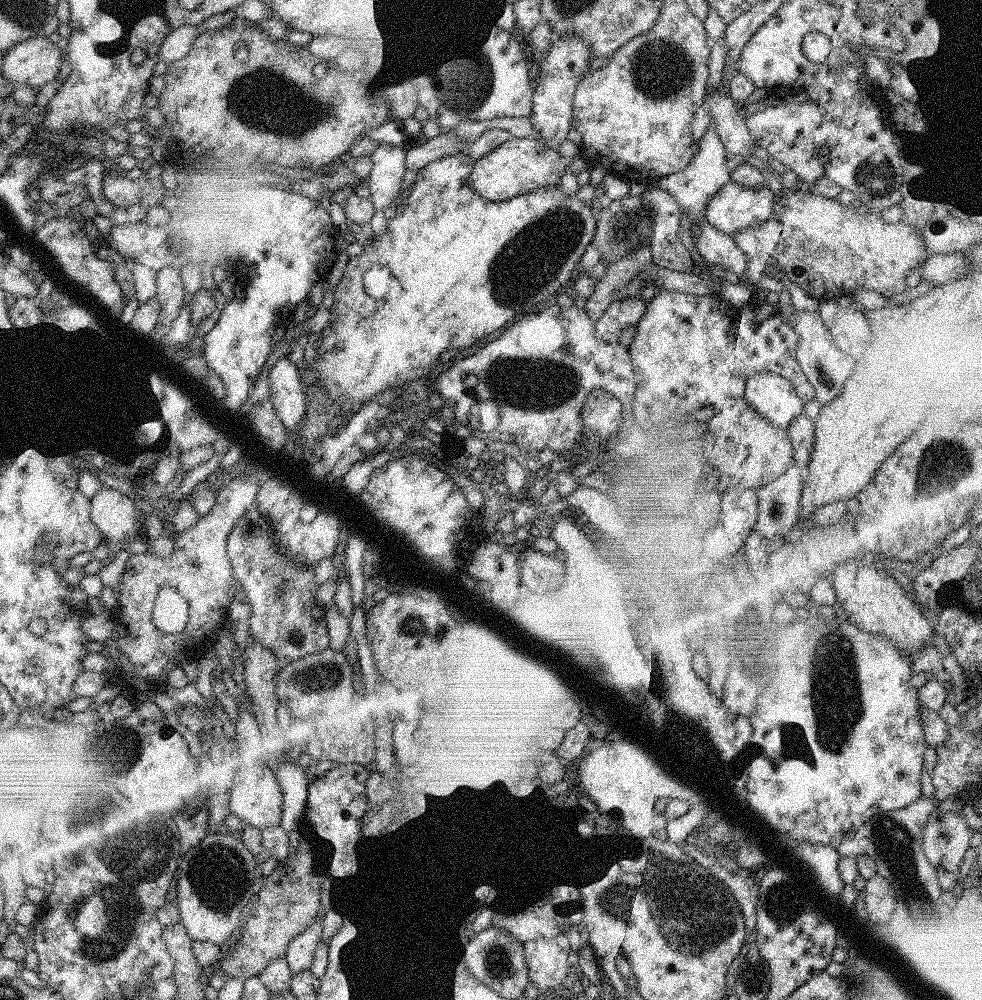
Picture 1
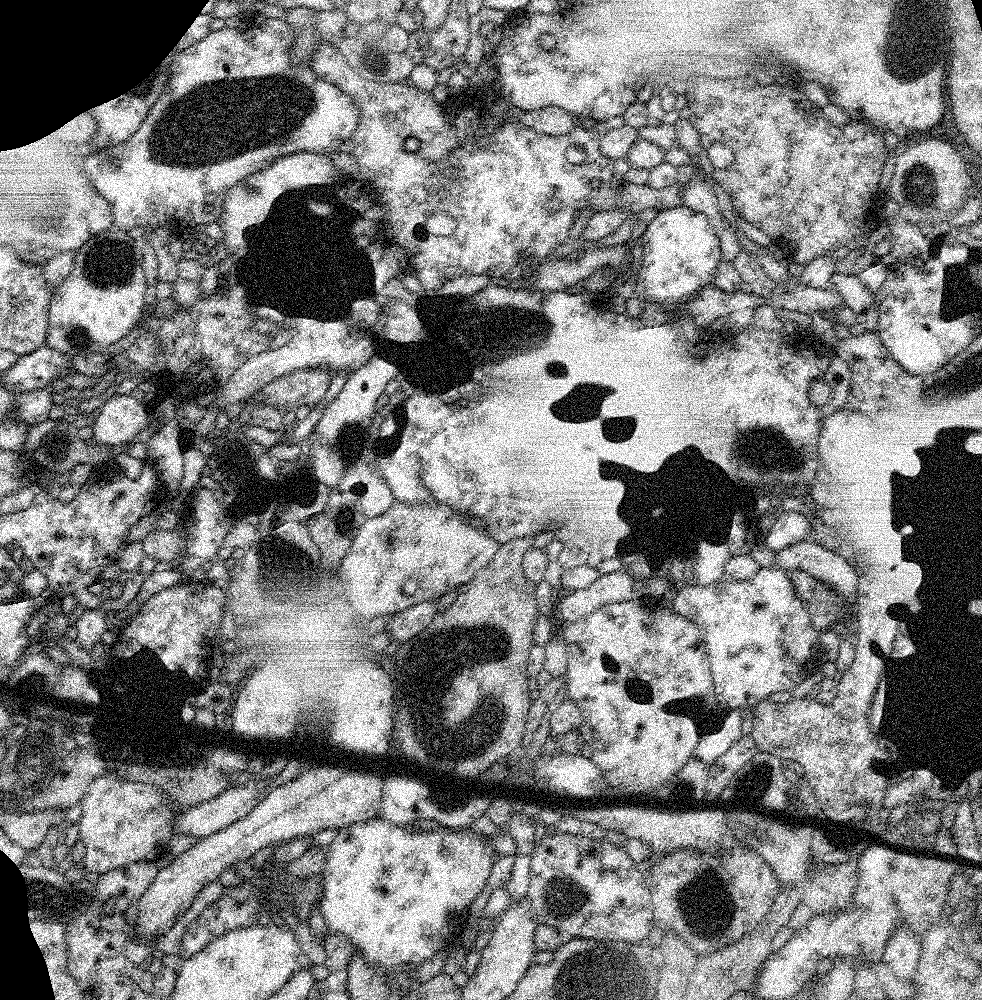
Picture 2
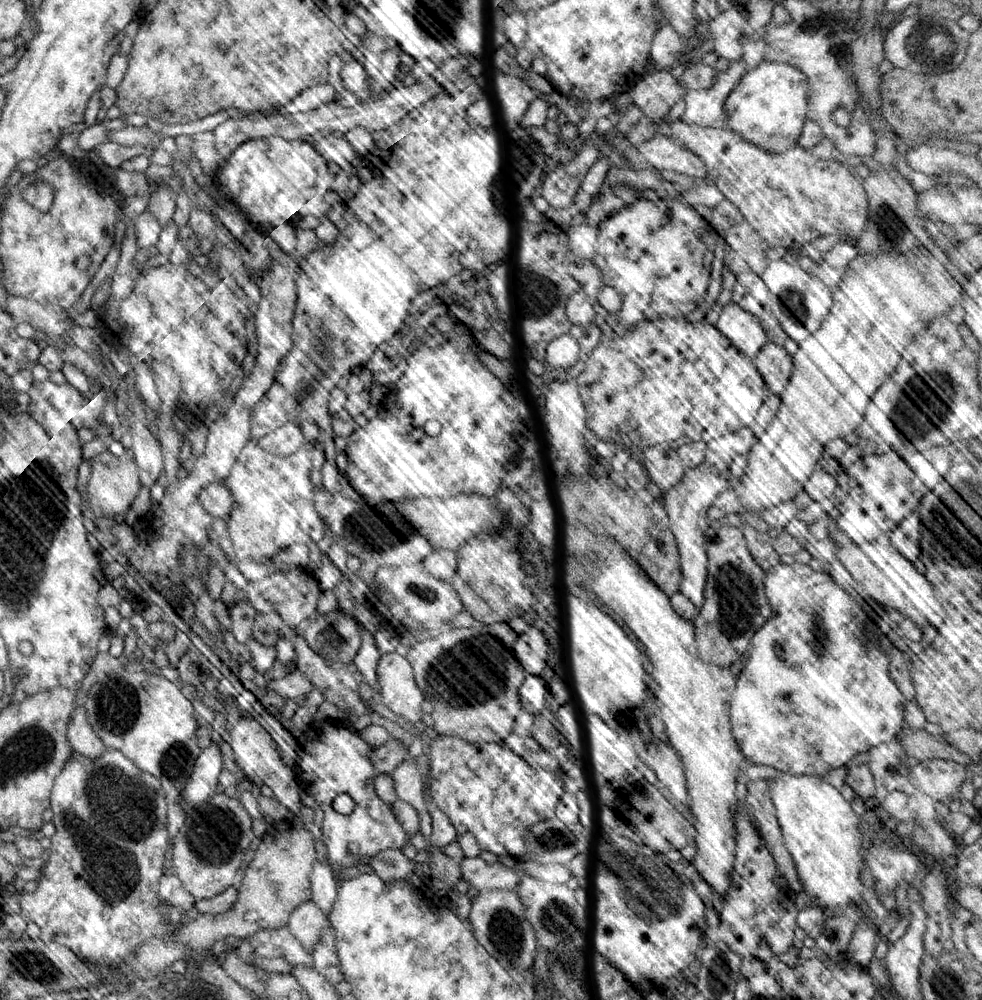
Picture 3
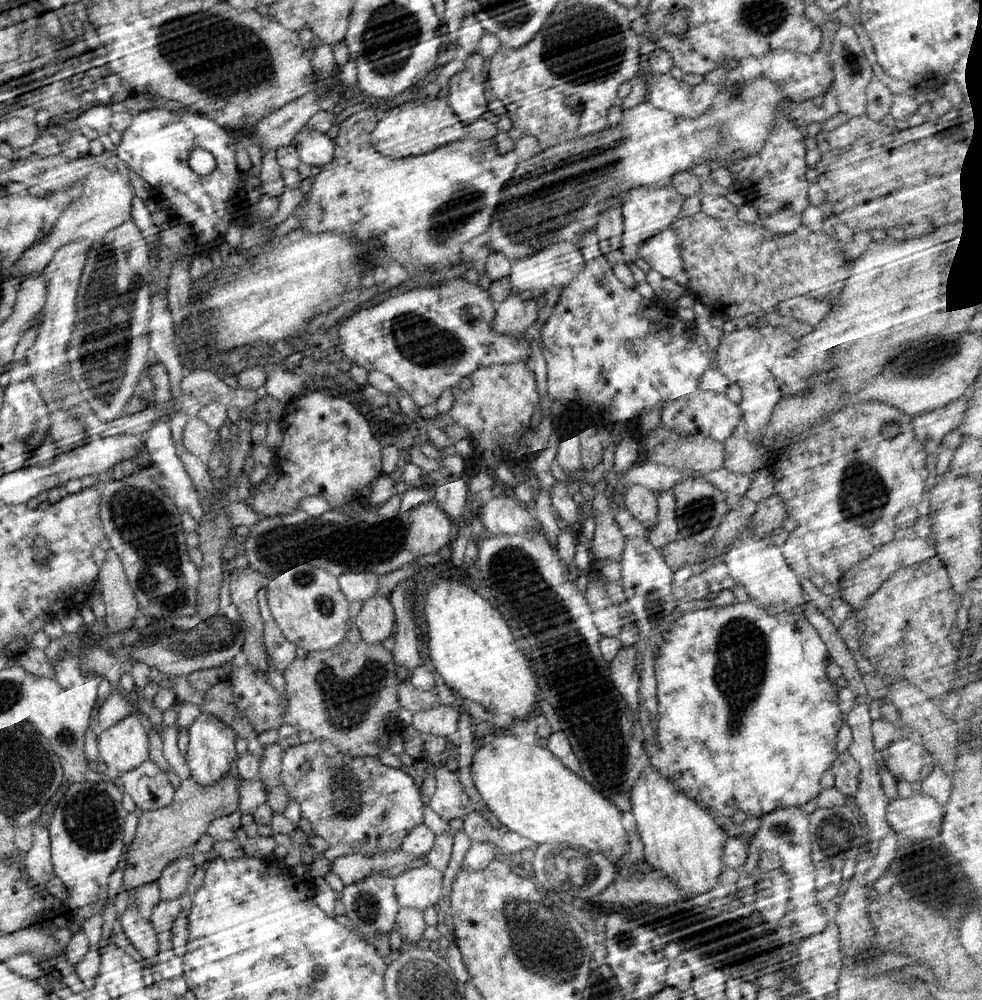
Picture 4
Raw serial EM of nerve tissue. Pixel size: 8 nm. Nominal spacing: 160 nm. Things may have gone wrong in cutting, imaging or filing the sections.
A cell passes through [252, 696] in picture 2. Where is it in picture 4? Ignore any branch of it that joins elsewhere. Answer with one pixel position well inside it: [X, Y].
[529, 790]

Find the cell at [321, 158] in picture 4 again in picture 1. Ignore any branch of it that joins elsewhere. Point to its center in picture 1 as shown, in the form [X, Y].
[388, 162]

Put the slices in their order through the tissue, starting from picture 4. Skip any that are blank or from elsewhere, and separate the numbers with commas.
4, 1, 3, 2

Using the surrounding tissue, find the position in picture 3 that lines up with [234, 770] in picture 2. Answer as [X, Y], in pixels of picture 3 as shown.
[646, 807]

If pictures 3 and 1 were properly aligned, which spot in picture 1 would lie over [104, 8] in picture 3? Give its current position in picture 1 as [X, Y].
[131, 56]

